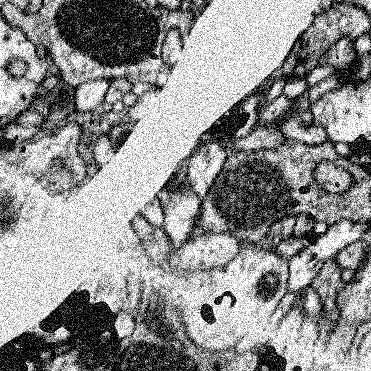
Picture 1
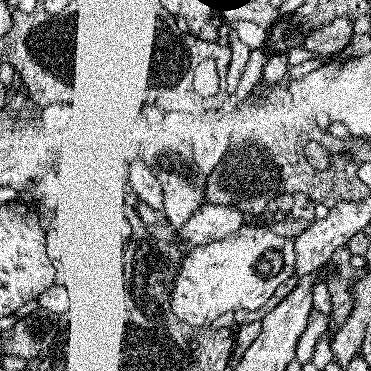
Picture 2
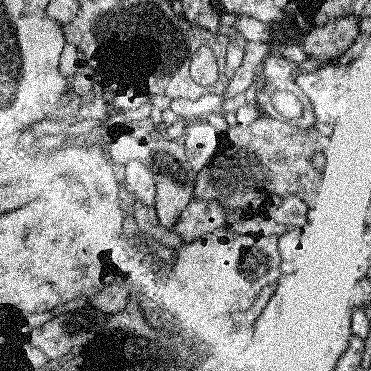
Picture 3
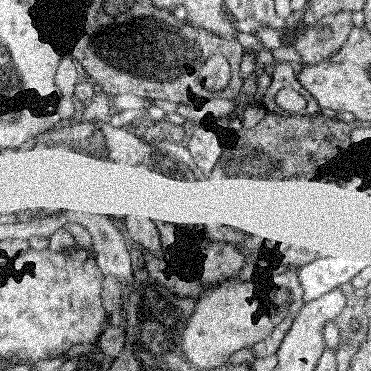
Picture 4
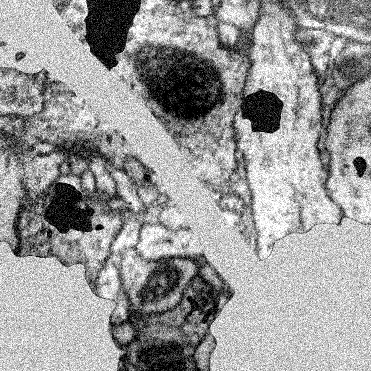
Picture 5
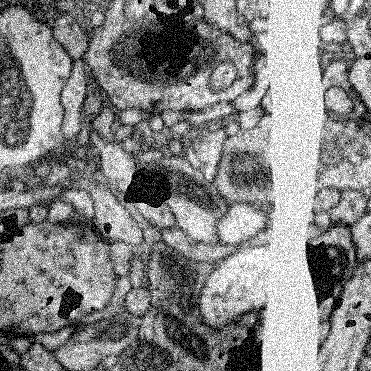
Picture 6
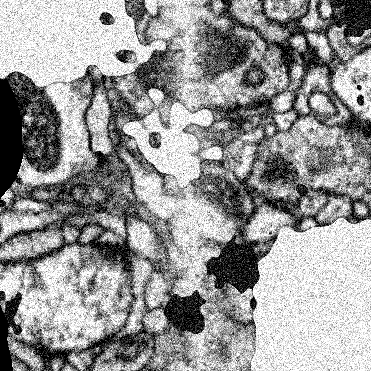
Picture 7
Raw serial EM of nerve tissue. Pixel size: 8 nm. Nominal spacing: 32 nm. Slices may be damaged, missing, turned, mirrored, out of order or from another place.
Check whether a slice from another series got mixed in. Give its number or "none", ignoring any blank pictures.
5

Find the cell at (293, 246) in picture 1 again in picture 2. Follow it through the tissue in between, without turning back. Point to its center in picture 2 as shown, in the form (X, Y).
(289, 228)

